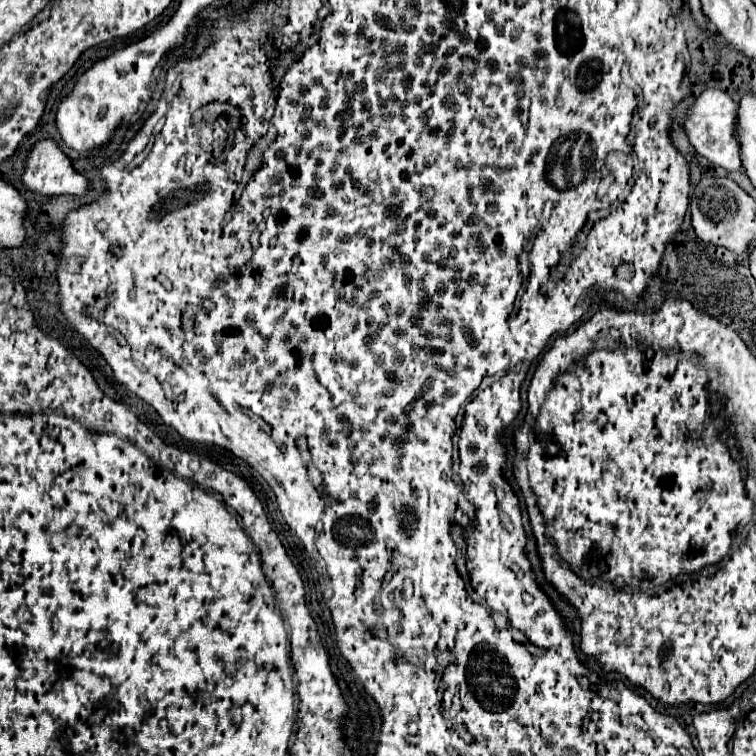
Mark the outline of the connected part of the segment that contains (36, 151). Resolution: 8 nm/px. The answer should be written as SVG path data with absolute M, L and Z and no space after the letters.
M51 139L39 141L27 155L23 183L41 195L85 195L89 191L87 177L71 167L69 159Z

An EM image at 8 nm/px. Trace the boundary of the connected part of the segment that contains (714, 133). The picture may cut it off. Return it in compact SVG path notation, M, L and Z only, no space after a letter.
M707 87L701 95L695 97L695 103L687 109L683 127L685 127L689 143L701 157L711 161L713 165L727 169L729 173L733 171L743 173L743 167L739 163L739 143L735 143L735 135L733 135L735 111L737 111L737 103L725 91Z

